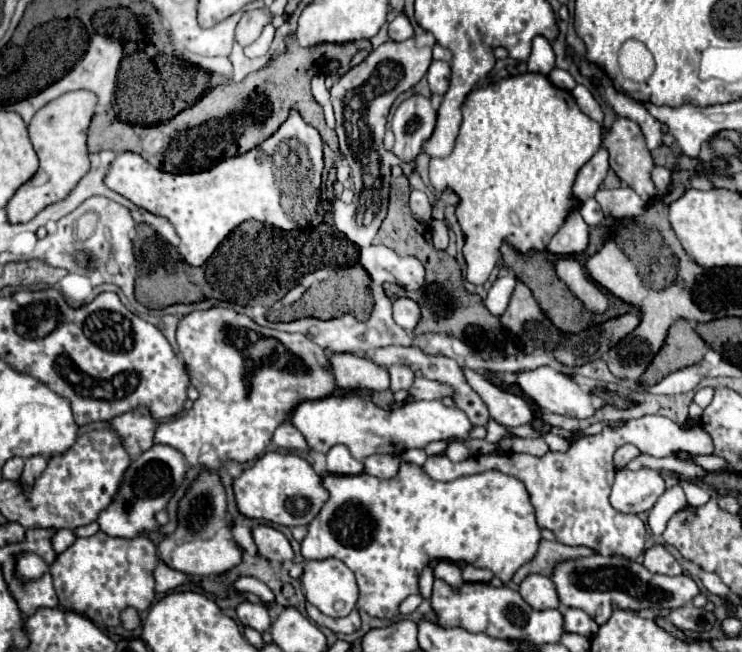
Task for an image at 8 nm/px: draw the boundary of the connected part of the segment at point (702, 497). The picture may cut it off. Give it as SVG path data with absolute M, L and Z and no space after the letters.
M682 483L682 489L688 503L690 505L704 505L708 501L708 497L713 497L715 493L708 491L707 489L698 485L690 485L690 483Z

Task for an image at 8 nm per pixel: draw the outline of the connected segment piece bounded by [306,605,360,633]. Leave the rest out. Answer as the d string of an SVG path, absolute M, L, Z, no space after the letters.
M308 605L306 607L308 611L308 617L318 623L320 627L328 627L330 631L334 633L354 633L360 629L360 615L358 615L358 609L354 609L348 617L342 617L342 619L334 619L334 617L326 617L324 613L320 613L316 607Z

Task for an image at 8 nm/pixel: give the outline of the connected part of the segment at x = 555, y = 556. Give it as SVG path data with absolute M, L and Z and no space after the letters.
M540 539L540 545L538 545L538 551L536 551L536 557L532 557L532 561L528 561L528 565L522 565L512 581L514 583L522 583L526 575L530 573L540 573L540 575L552 575L552 567L558 563L558 561L564 561L564 559L576 559L576 557L584 557L584 555L592 555L594 551L588 549L588 547L568 547L568 545L562 545L558 541L546 541L546 539Z

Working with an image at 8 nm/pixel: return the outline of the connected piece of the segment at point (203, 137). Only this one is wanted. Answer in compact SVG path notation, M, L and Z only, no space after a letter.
M288 37L286 45L286 53L276 57L268 67L250 73L240 83L224 83L212 87L200 101L196 101L192 107L182 109L166 123L140 127L128 125L116 119L112 113L98 113L92 119L88 131L88 149L92 153L102 149L112 149L116 153L134 151L140 153L154 167L170 173L204 171L214 167L224 157L246 153L252 147L260 145L278 129L290 109L298 109L304 121L318 129L328 147L338 153L336 133L324 123L322 109L310 93L310 79L318 75L326 63L340 61L342 65L346 65L360 49L366 49L370 53L372 45L364 39L354 43L320 43L314 47L300 47L294 37Z

